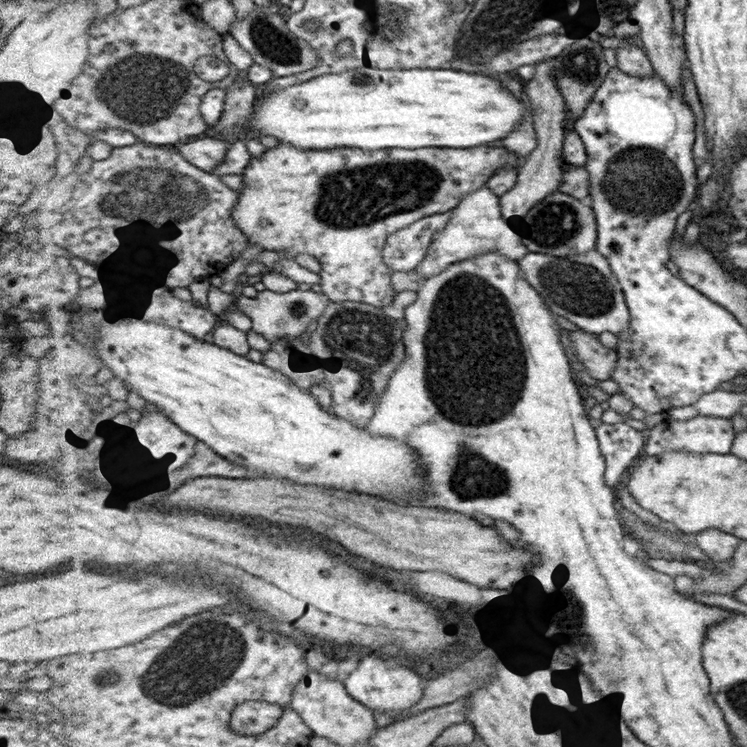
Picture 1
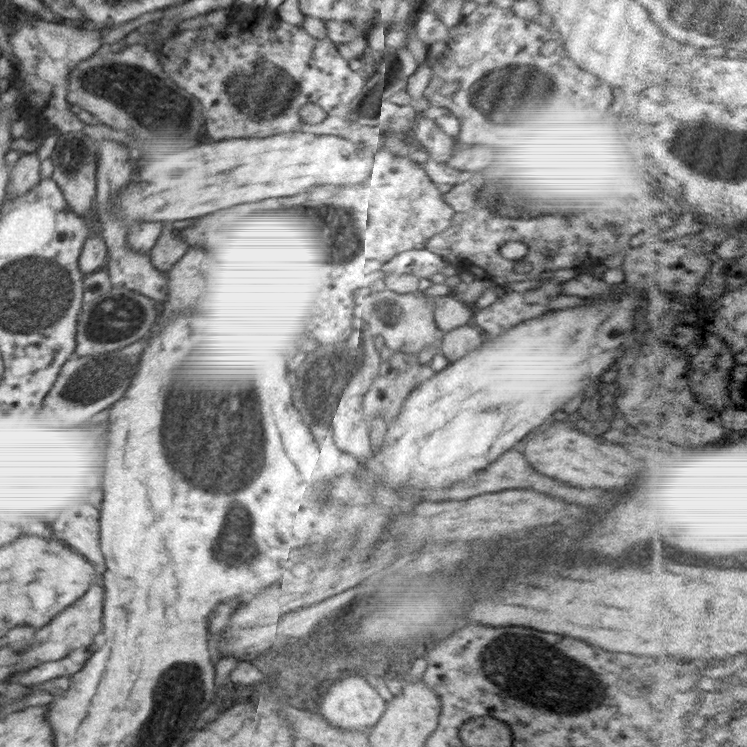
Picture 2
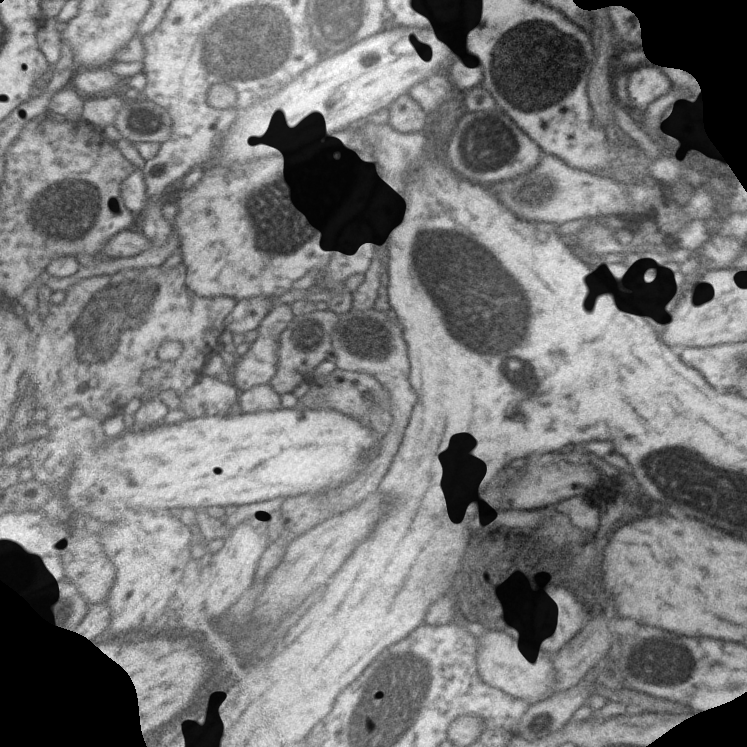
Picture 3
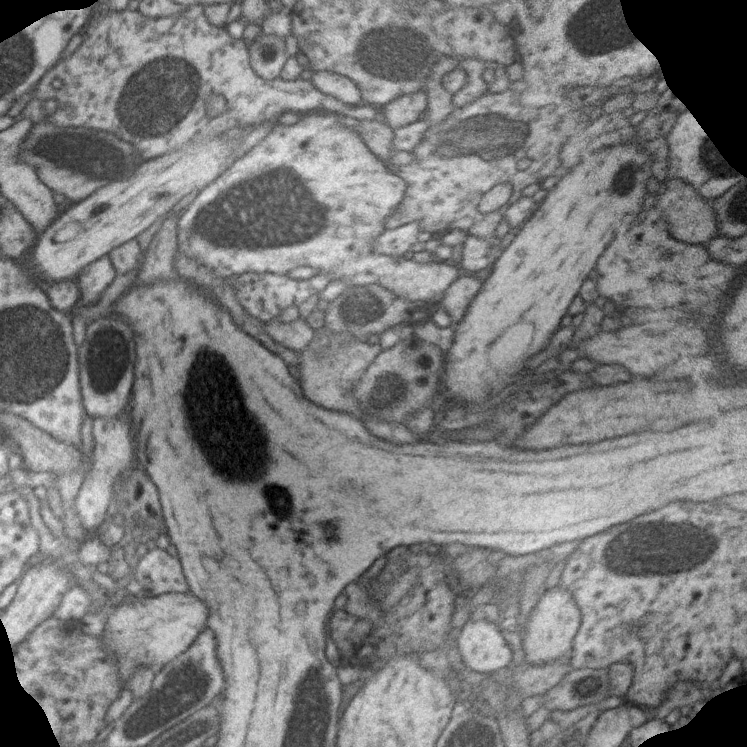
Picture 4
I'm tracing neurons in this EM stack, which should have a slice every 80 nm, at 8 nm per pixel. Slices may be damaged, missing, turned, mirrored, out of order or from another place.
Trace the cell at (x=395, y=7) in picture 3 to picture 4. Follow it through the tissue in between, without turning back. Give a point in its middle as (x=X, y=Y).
(x=20, y=184)

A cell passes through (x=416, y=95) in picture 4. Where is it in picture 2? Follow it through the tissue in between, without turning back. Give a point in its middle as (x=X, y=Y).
(x=473, y=159)

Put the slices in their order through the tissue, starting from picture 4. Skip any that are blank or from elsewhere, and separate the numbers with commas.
4, 3, 2, 1

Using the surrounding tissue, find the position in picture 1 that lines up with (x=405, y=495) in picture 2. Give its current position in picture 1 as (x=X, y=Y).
(x=303, y=468)

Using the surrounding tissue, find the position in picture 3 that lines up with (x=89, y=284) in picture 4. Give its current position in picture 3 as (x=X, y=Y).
(x=447, y=90)

